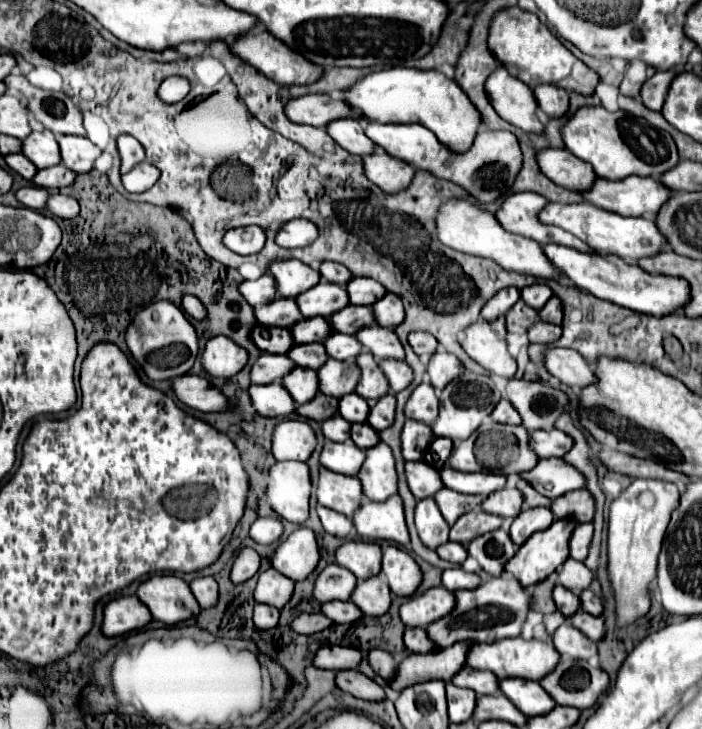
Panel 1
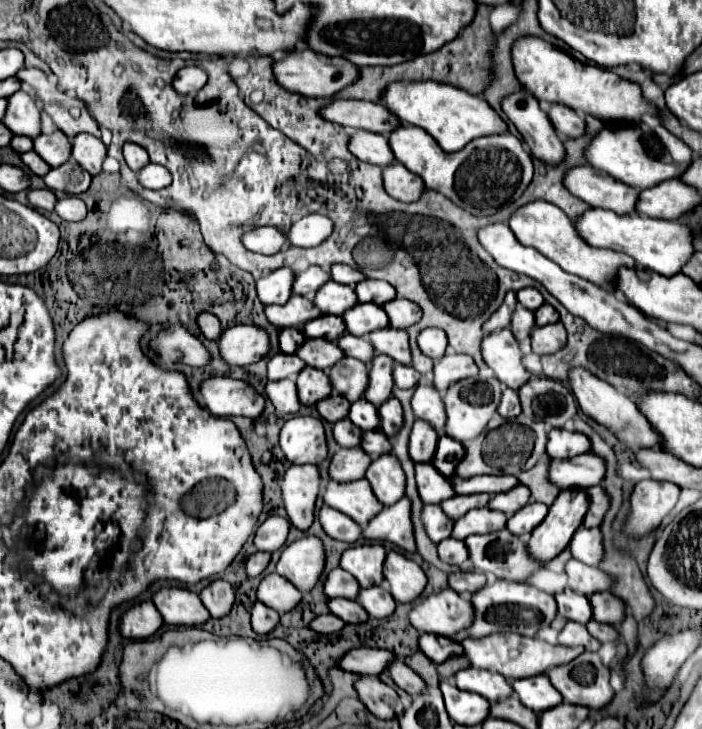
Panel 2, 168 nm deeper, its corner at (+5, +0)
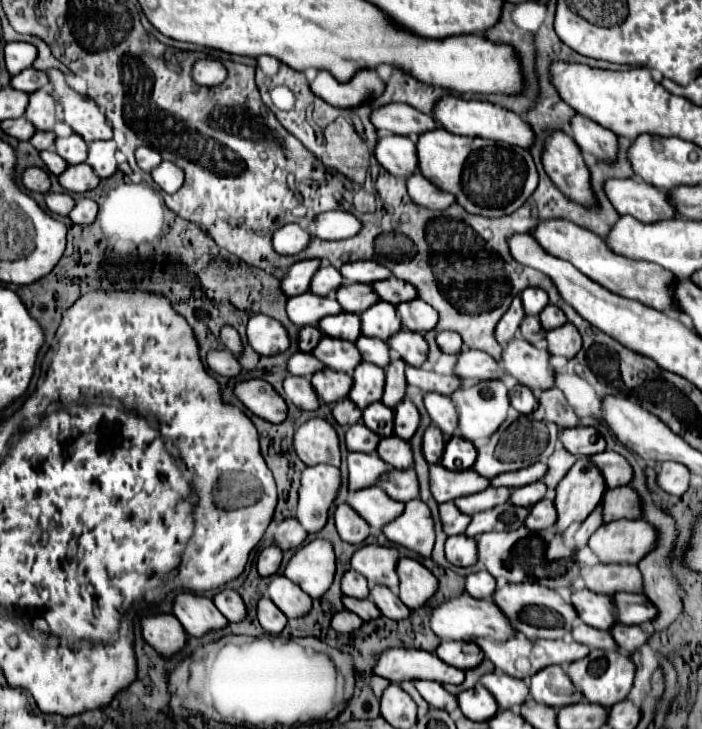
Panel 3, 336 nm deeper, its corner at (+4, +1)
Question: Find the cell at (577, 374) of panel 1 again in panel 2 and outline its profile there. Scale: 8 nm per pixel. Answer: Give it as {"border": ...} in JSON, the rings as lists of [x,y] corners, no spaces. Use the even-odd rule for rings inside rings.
{"border":[[[571,367],[569,369],[569,385],[571,385],[571,391],[575,393],[583,413],[589,415],[591,419],[595,419],[597,423],[613,429],[621,441],[637,443],[639,447],[655,447],[661,441],[657,437],[657,433],[651,429],[651,425],[647,423],[647,419],[641,415],[641,411],[637,409],[633,399],[629,395],[619,393],[613,385],[597,379],[591,371],[585,371],[581,367]]]}

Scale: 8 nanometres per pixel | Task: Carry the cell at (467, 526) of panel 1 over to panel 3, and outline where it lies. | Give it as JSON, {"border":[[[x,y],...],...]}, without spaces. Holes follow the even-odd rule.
{"border":[[[506,502],[506,504],[500,504],[496,508],[490,508],[486,512],[474,514],[466,534],[472,536],[472,538],[478,538],[478,534],[484,534],[484,532],[516,530],[524,524],[526,516],[528,516],[528,508],[520,508],[520,506]]]}

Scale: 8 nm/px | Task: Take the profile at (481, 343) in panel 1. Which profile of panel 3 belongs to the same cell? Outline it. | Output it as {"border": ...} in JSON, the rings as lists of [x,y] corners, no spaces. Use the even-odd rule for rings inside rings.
{"border":[[[514,338],[508,346],[504,346],[502,354],[504,370],[518,378],[520,384],[540,394],[554,386],[554,368],[550,364],[550,352],[538,350],[530,342]]]}

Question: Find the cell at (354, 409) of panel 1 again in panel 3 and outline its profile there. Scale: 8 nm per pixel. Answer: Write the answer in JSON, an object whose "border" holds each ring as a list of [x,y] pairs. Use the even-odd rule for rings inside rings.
{"border":[[[374,402],[364,410],[362,422],[376,432],[378,436],[392,436],[392,420],[394,420],[394,410],[390,410],[388,406],[384,406],[382,402]]]}

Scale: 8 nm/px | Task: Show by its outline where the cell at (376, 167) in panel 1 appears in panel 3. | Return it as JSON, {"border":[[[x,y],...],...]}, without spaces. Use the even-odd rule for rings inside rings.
{"border":[[[420,172],[412,174],[406,182],[410,198],[424,206],[424,208],[434,208],[434,210],[444,210],[446,206],[456,204],[456,198],[452,194],[446,194],[442,190],[438,190],[434,184],[430,184]]]}

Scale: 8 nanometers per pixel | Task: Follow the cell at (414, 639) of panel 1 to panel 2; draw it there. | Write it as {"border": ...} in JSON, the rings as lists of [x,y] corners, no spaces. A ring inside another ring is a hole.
{"border":[[[423,633],[419,637],[419,649],[433,663],[443,663],[449,657],[463,655],[463,647],[457,641],[447,639],[447,637],[441,637],[441,635],[431,635],[431,633]]]}

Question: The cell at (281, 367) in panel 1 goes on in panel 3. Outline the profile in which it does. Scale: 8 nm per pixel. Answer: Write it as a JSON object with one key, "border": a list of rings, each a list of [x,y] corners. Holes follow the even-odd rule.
{"border":[[[296,352],[288,360],[288,370],[294,376],[306,376],[306,378],[310,378],[310,374],[316,374],[322,368],[326,368],[326,366],[322,366],[322,362],[318,362],[314,358],[314,354],[306,354],[306,352]]]}

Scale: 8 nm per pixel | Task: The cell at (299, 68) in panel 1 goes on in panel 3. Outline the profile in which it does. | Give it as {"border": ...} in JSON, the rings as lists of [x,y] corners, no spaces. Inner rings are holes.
{"border":[[[320,70],[316,80],[310,84],[316,96],[336,108],[360,106],[366,98],[382,94],[382,86],[386,86],[386,82],[376,74],[376,70],[362,70],[350,82],[338,82],[332,74]]]}

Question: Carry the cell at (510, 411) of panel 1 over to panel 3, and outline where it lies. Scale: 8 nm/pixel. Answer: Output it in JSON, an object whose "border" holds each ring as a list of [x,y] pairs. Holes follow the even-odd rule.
{"border":[[[516,384],[510,390],[510,402],[512,402],[512,408],[516,408],[520,414],[532,414],[538,408],[536,396],[522,384]]]}

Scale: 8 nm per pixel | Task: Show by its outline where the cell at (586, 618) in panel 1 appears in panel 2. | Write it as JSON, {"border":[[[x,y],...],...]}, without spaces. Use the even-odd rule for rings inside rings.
{"border":[[[591,619],[587,625],[587,631],[589,635],[593,635],[597,641],[601,643],[607,643],[607,641],[615,641],[617,639],[617,631],[613,625],[607,625],[607,623],[597,623],[595,619]]]}

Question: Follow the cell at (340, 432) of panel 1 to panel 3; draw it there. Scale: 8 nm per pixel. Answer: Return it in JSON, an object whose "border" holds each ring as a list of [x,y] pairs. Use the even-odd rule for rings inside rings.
{"border":[[[362,422],[350,426],[346,430],[346,446],[350,452],[374,452],[378,446],[378,434],[374,434],[370,428],[366,428]]]}

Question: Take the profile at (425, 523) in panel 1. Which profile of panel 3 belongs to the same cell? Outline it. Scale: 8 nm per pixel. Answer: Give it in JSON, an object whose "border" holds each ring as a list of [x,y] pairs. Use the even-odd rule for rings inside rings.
{"border":[[[454,502],[440,504],[440,518],[442,518],[442,524],[444,524],[444,532],[448,536],[452,536],[452,534],[464,534],[466,526],[470,524],[470,516],[462,514],[454,506]]]}

